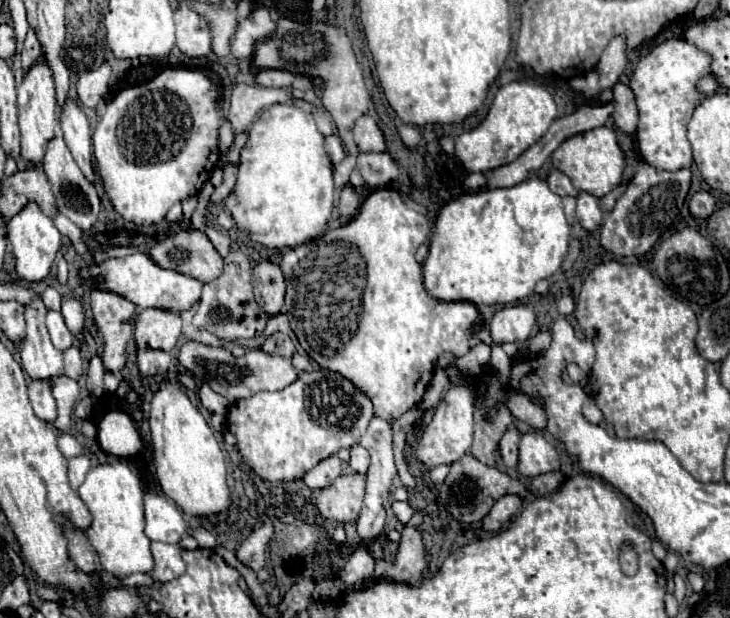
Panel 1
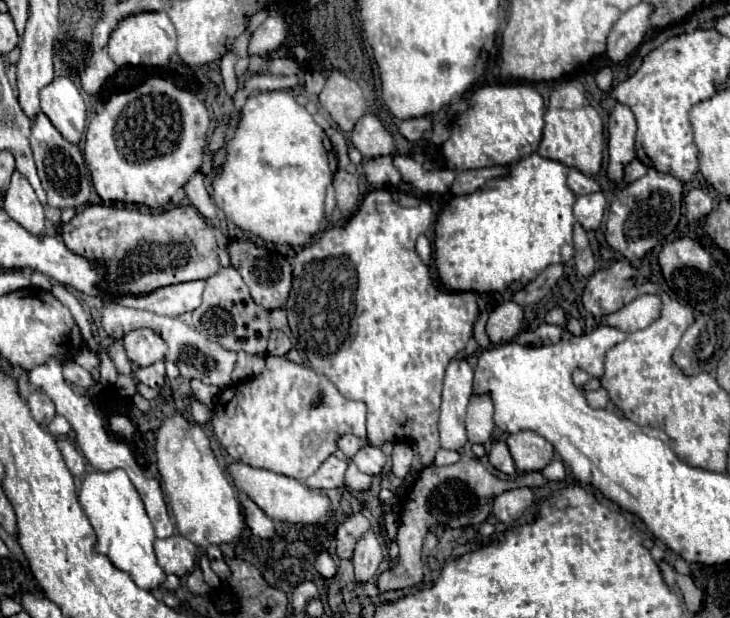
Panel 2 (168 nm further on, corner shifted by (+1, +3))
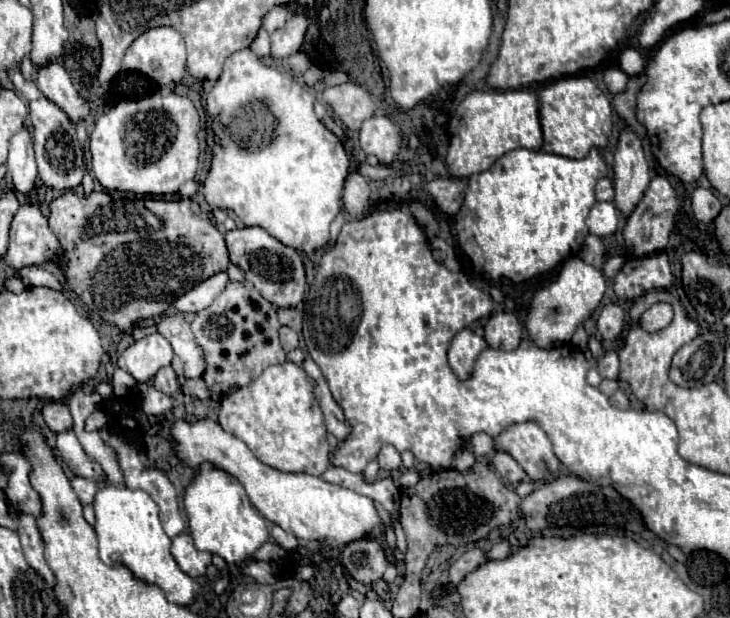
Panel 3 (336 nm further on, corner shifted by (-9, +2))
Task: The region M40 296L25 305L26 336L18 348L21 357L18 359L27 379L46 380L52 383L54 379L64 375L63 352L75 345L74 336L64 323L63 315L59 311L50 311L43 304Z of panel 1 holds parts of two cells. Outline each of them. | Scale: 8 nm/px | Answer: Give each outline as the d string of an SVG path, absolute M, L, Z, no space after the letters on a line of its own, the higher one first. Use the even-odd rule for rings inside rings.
M37 296L24 306L26 336L18 345L21 349L21 357L18 355L18 359L27 379L52 383L64 375L63 352L51 342L45 326L48 308L43 303L40 296Z
M48 310L45 316L45 326L49 332L51 342L61 352L75 345L74 336L64 323L63 315L59 311Z

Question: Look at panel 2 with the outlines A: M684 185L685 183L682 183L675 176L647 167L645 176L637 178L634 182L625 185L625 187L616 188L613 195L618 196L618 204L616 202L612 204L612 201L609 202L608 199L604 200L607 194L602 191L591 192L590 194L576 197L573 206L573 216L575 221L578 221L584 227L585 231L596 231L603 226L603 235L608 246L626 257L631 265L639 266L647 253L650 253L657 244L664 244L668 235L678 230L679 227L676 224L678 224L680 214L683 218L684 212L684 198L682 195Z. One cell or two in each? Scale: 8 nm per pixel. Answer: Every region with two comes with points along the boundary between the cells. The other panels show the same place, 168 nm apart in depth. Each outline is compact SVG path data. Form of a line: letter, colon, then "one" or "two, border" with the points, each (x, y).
A: two, border (608, 201), (605, 214), (603, 226)

